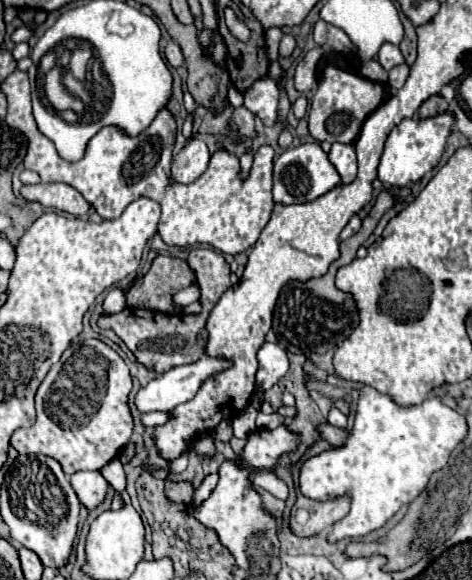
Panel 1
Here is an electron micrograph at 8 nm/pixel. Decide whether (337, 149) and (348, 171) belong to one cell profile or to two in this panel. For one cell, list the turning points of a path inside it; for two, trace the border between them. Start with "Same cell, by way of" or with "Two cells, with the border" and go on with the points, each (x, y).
Same cell, by way of (334, 159), (347, 172)

